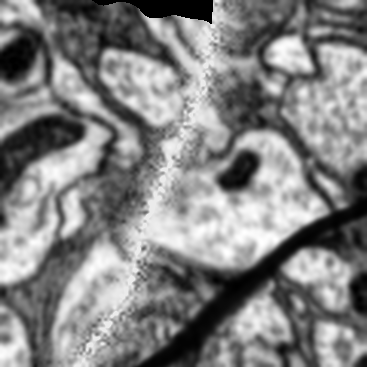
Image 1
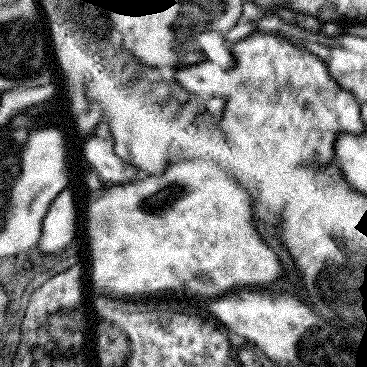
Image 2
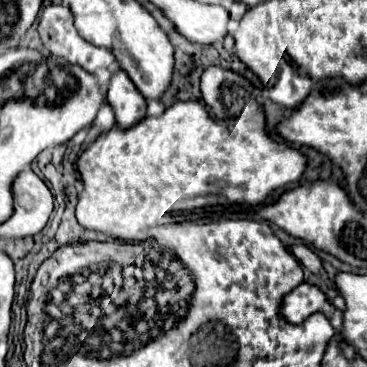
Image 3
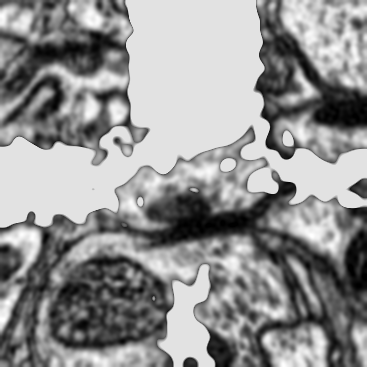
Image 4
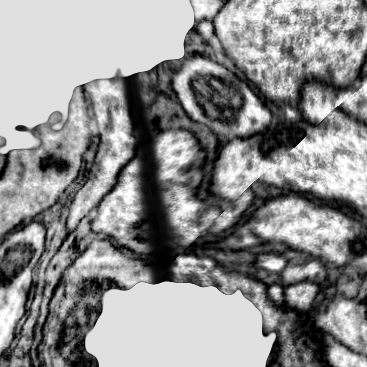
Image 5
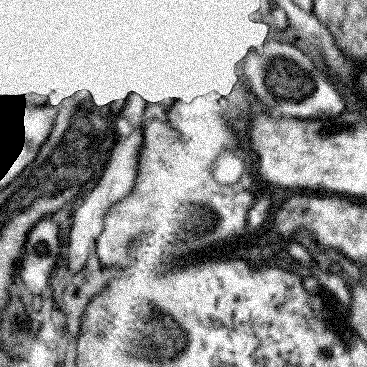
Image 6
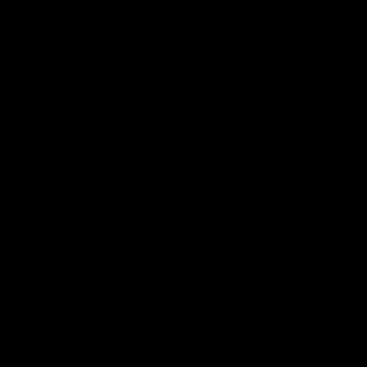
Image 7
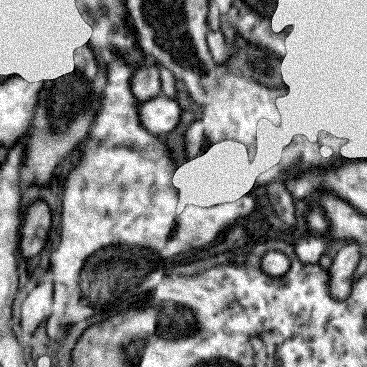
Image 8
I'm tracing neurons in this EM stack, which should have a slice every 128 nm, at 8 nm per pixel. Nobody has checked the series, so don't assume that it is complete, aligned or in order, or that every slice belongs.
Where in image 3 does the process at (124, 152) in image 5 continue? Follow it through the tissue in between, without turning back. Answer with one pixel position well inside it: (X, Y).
(57, 28)

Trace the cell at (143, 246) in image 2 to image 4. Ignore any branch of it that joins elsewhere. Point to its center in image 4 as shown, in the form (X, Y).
(201, 160)

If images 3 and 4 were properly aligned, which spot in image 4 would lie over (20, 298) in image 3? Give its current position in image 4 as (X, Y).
(33, 271)

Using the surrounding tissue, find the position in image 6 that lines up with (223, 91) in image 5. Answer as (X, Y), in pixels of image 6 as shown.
(295, 76)

